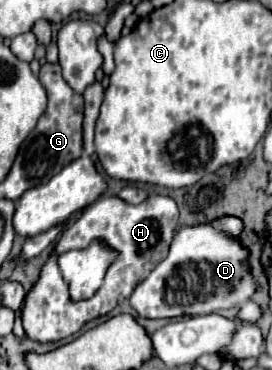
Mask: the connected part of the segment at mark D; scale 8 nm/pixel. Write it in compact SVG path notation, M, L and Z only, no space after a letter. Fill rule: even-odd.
M233 216L219 218L213 224L181 228L171 242L169 256L131 294L131 308L141 318L175 318L241 306L255 292L247 274L247 250L239 244L241 230L243 222Z

